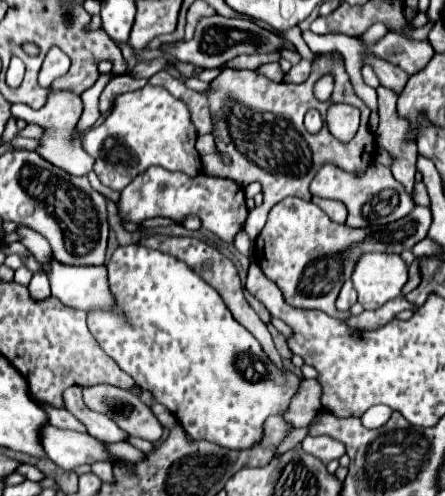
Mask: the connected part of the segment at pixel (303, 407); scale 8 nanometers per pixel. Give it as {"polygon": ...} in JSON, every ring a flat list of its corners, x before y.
{"polygon":[[316,378,312,380,304,380,304,384,300,386,298,394,292,398,290,408,284,412,284,418,294,426,308,426,314,416,318,414,320,406,320,394,322,394,322,386,320,382,316,382]]}

